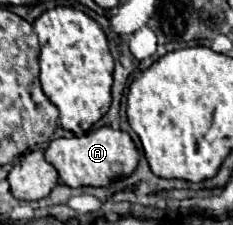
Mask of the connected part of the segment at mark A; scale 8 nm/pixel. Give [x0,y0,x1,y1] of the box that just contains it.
[45,126,139,186]

